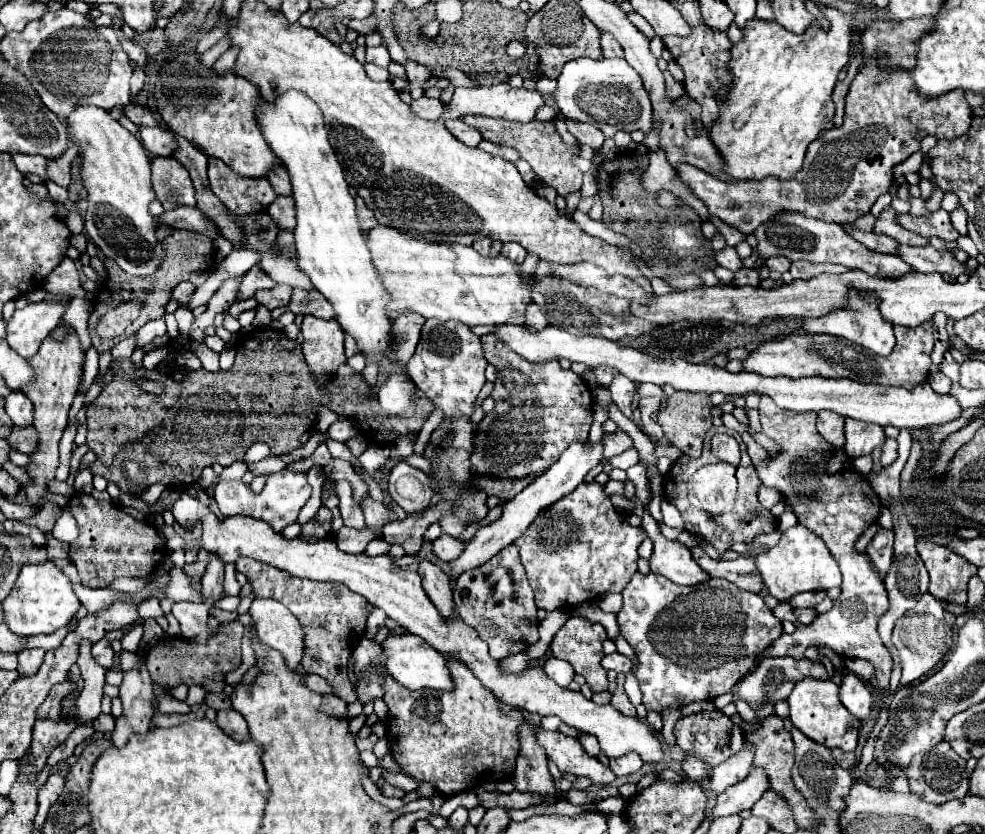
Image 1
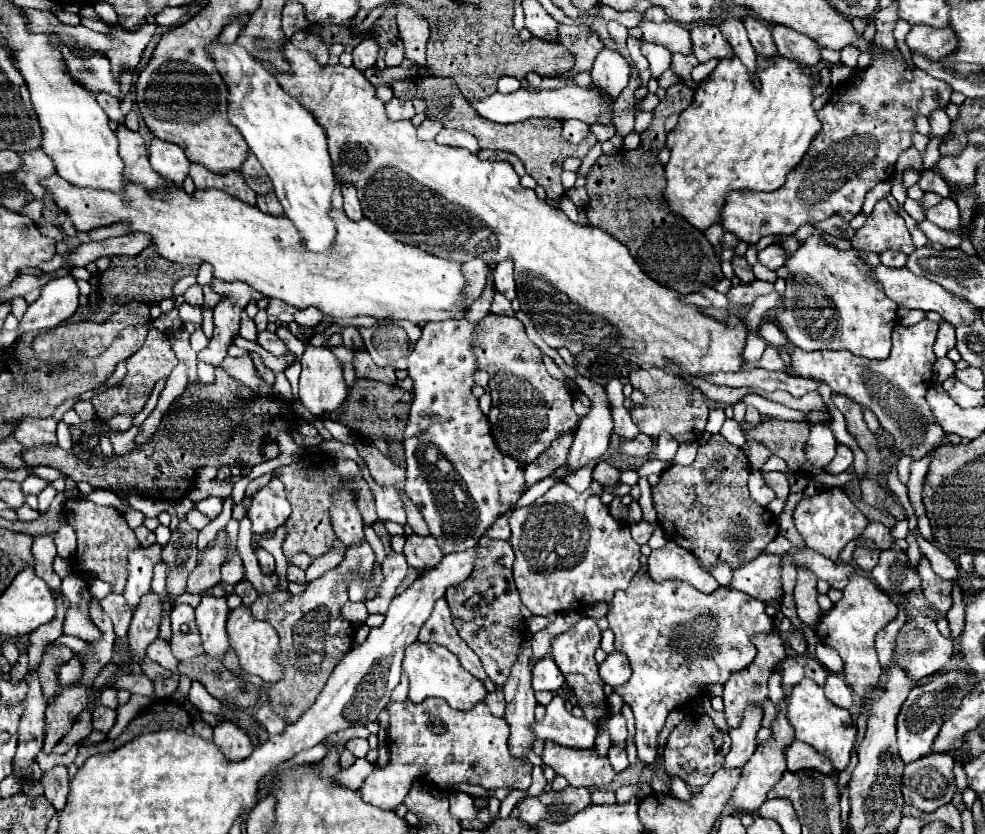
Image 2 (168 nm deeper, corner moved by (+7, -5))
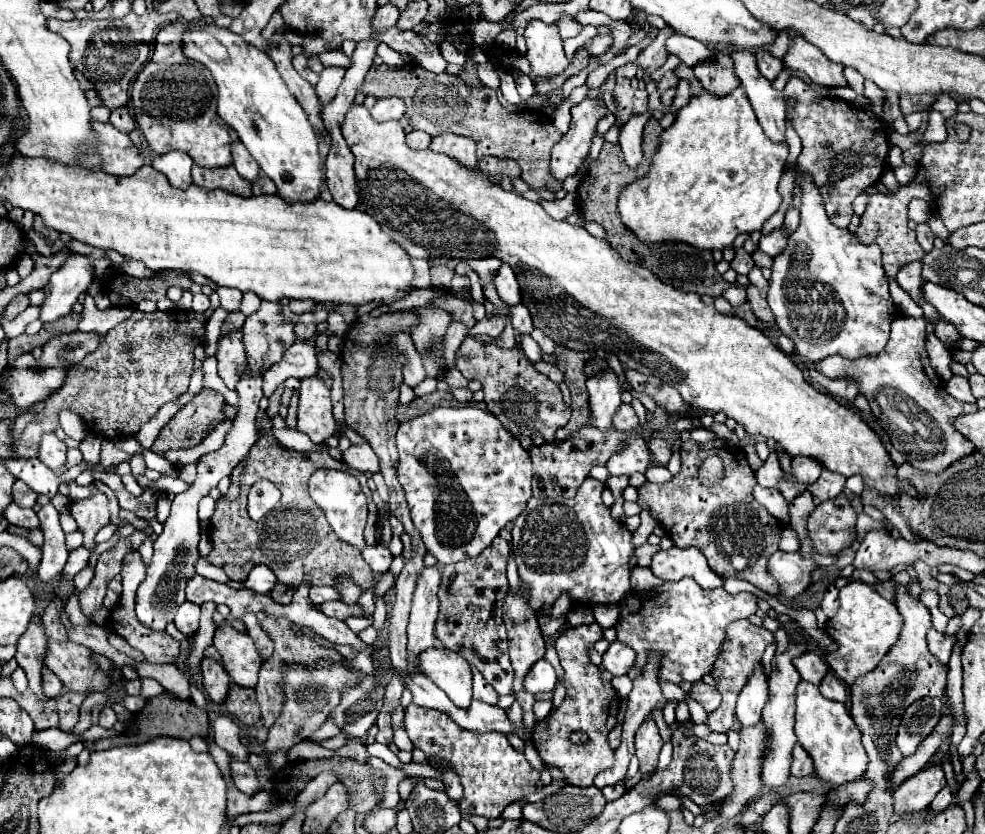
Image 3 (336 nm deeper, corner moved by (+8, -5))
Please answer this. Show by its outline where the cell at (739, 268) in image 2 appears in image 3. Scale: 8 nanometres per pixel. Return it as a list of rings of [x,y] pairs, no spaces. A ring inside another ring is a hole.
[[[741,247],[741,249],[735,249],[735,259],[731,261],[731,269],[735,269],[737,273],[741,275],[747,275],[751,269],[753,269],[753,259],[751,255]]]

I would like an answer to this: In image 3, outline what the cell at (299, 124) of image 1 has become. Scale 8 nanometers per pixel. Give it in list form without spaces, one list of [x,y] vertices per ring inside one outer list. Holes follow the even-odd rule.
[[[215,23],[187,25],[181,37],[185,57],[203,63],[217,83],[217,113],[231,125],[263,173],[277,185],[277,195],[287,201],[315,201],[323,189],[323,167],[317,151],[317,135],[281,81],[267,53]]]

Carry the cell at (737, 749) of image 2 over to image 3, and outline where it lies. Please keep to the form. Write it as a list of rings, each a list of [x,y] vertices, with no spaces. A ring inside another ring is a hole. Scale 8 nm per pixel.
[[[759,665],[749,675],[749,681],[737,699],[737,717],[743,727],[755,725],[761,719],[761,711],[763,711],[763,705],[767,703],[767,695],[769,695],[767,675],[765,675],[763,667]]]

